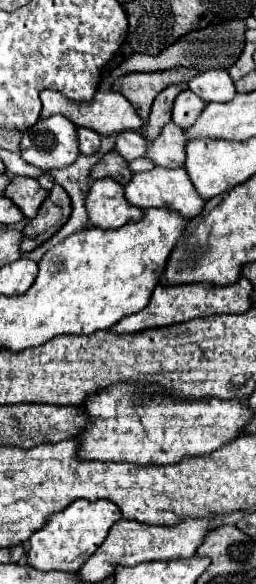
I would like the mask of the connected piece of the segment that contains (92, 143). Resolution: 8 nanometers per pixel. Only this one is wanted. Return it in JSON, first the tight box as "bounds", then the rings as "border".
{"bounds":[77,129,101,155],"border":[[[77,129],[77,137],[79,137],[79,153],[81,155],[93,155],[99,151],[99,143],[101,143],[101,135],[95,133],[93,129]]]}

